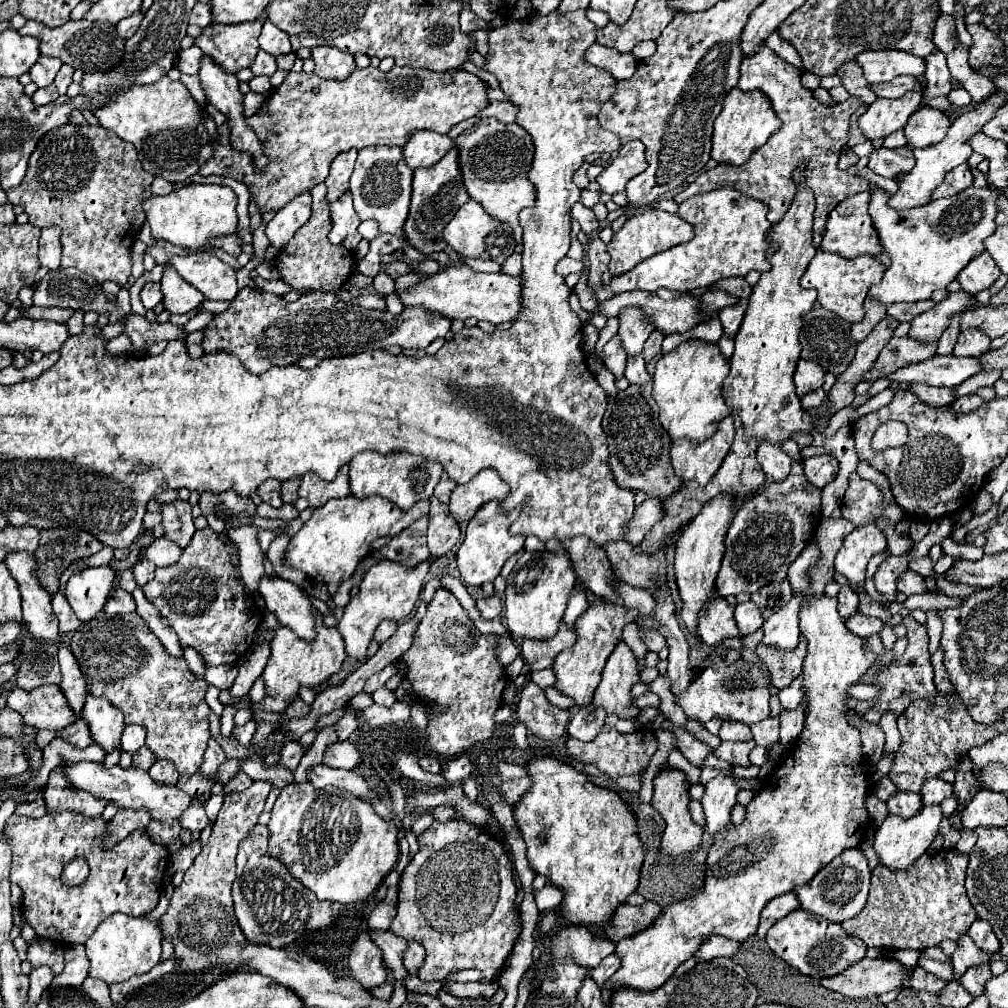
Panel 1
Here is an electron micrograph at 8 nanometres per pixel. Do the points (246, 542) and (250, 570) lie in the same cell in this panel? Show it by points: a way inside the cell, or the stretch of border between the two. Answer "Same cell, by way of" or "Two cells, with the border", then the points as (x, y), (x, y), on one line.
Same cell, by way of (250, 556)

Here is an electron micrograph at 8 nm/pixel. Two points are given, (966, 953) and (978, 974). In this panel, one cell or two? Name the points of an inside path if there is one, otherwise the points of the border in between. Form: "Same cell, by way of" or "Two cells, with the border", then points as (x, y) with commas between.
Two cells, with the border (959, 982), (961, 980), (961, 977), (965, 974), (965, 971), (967, 971), (969, 967), (972, 967), (973, 965), (980, 965), (981, 963), (989, 963)

